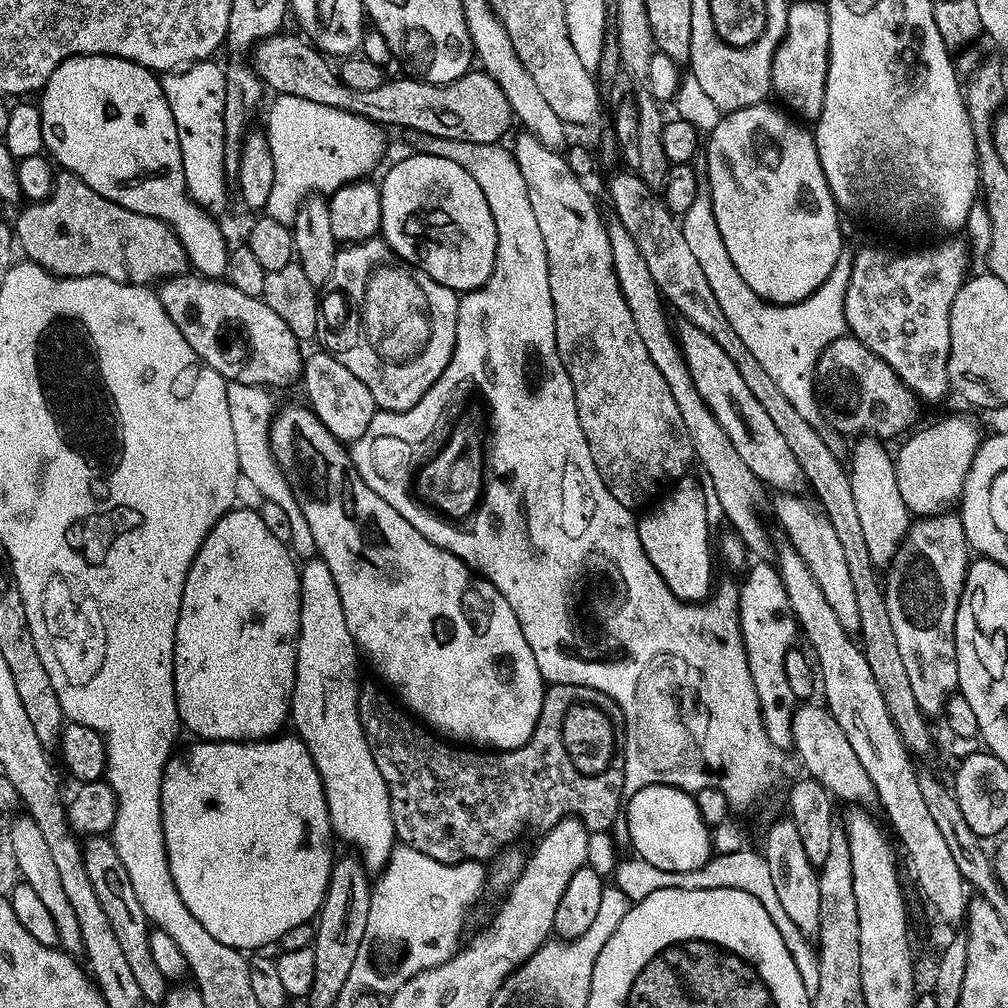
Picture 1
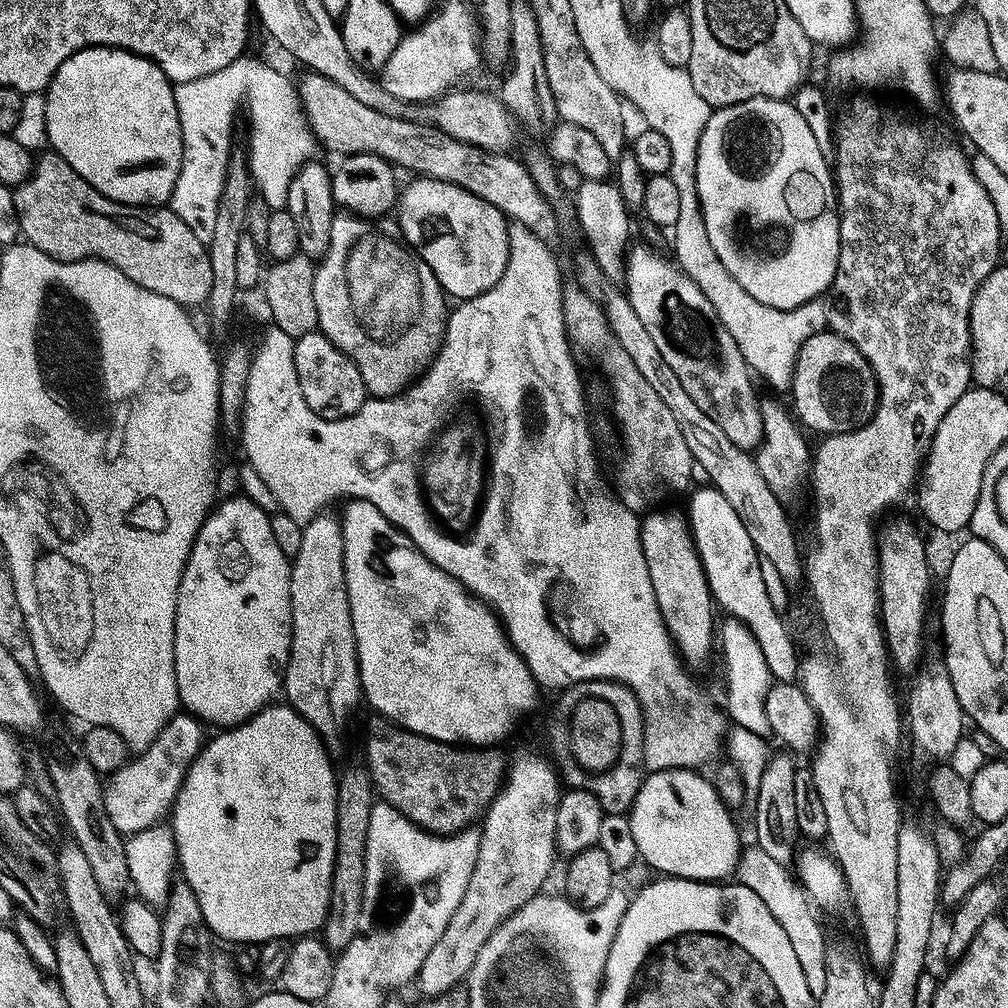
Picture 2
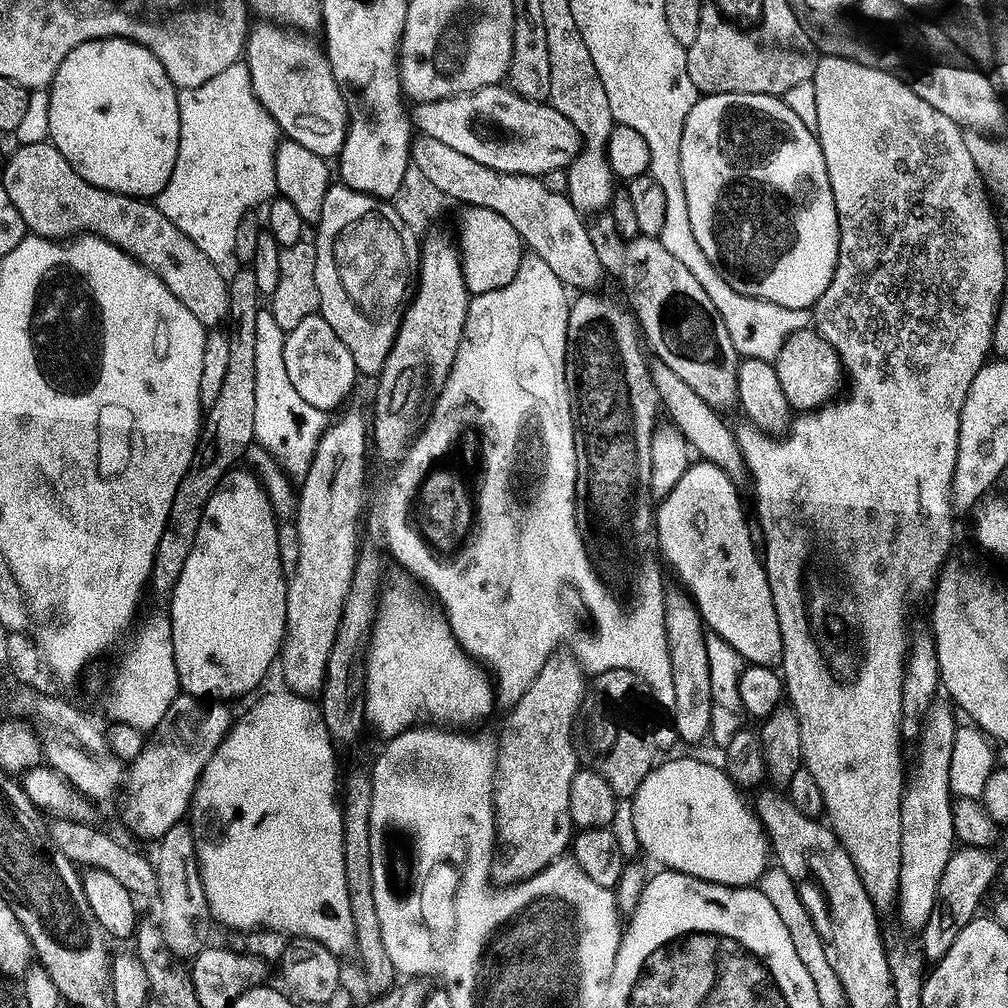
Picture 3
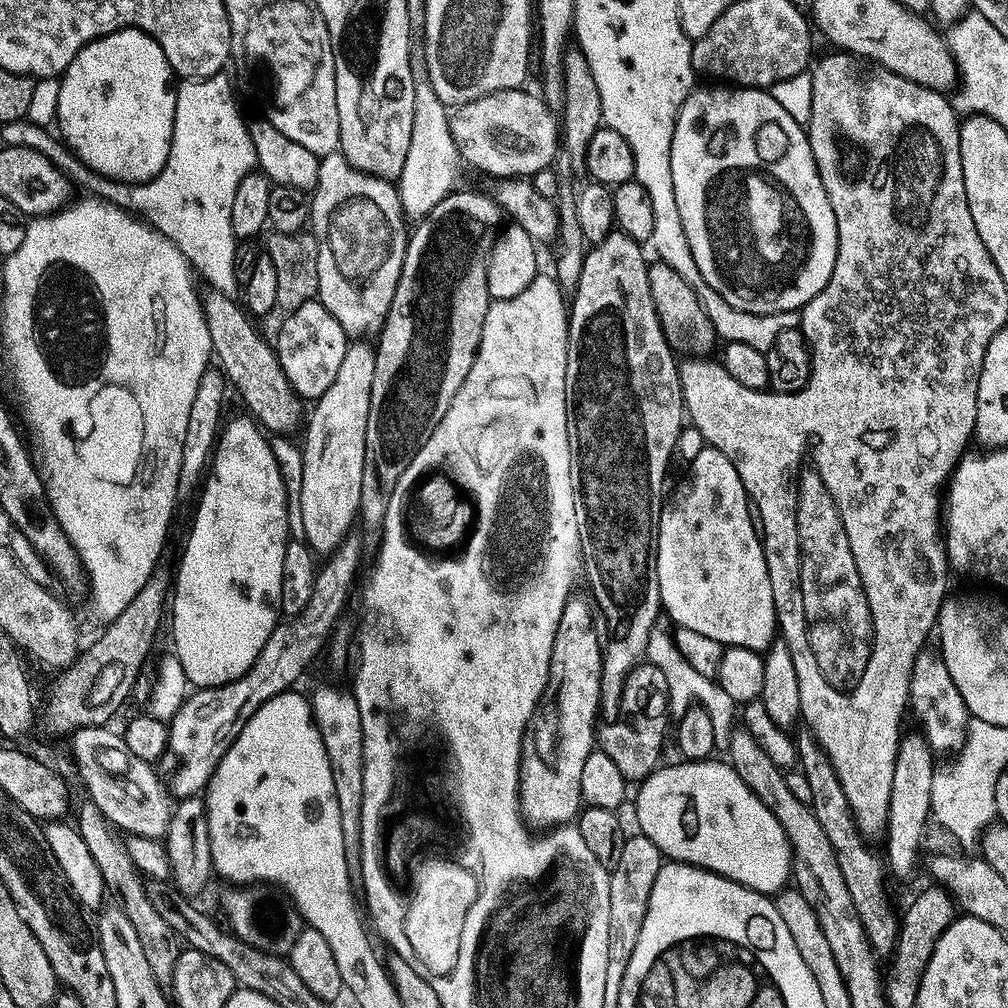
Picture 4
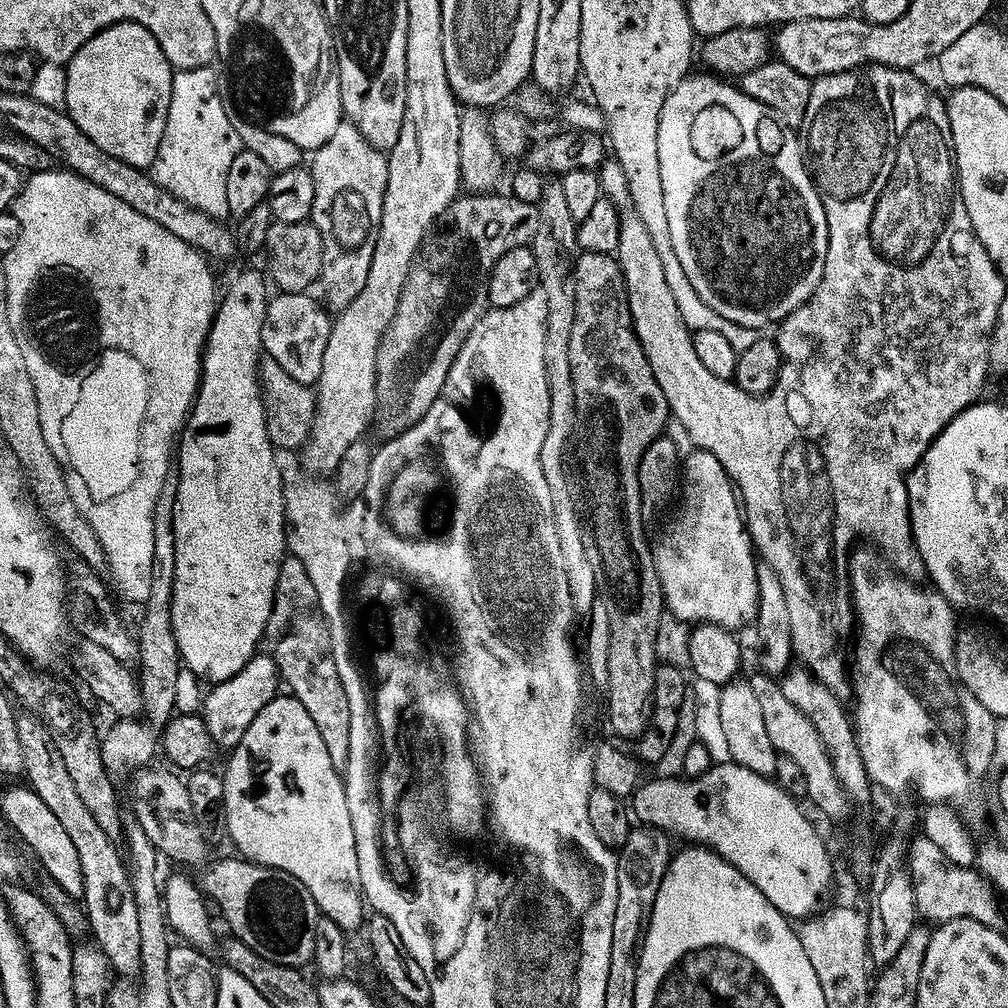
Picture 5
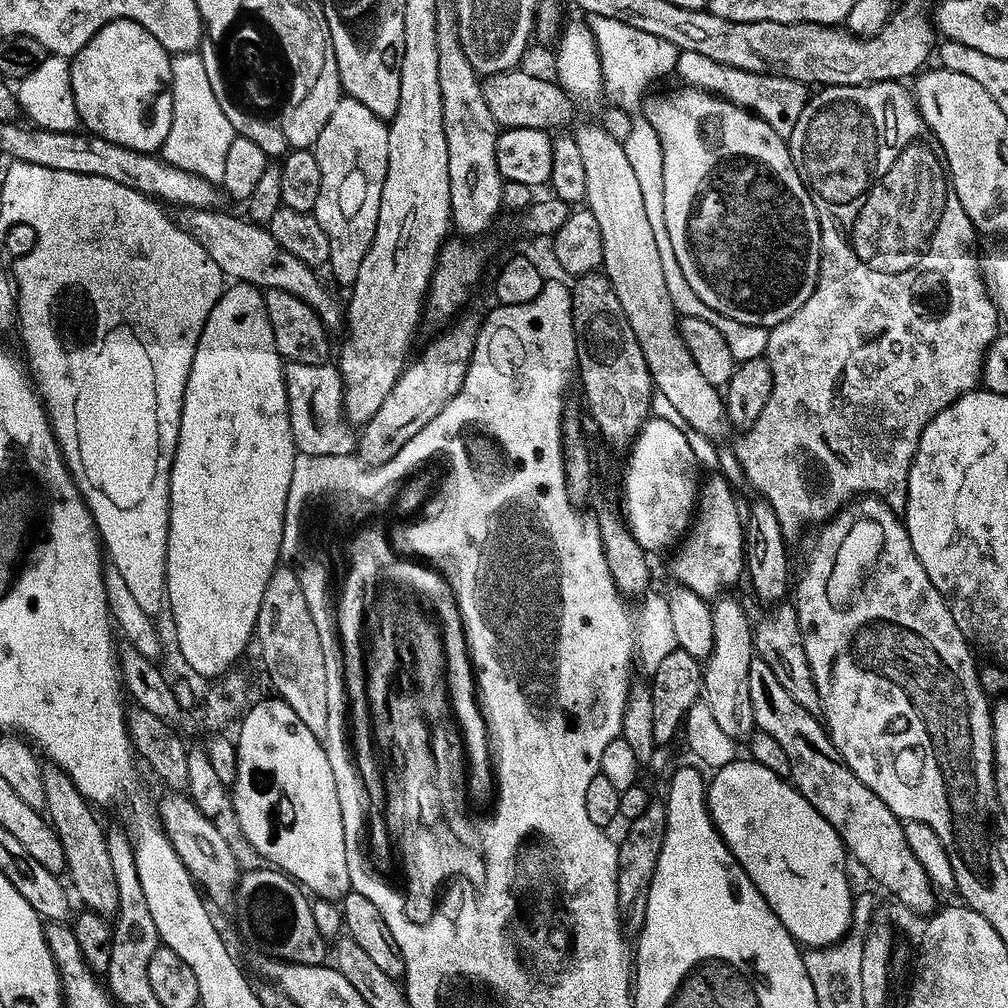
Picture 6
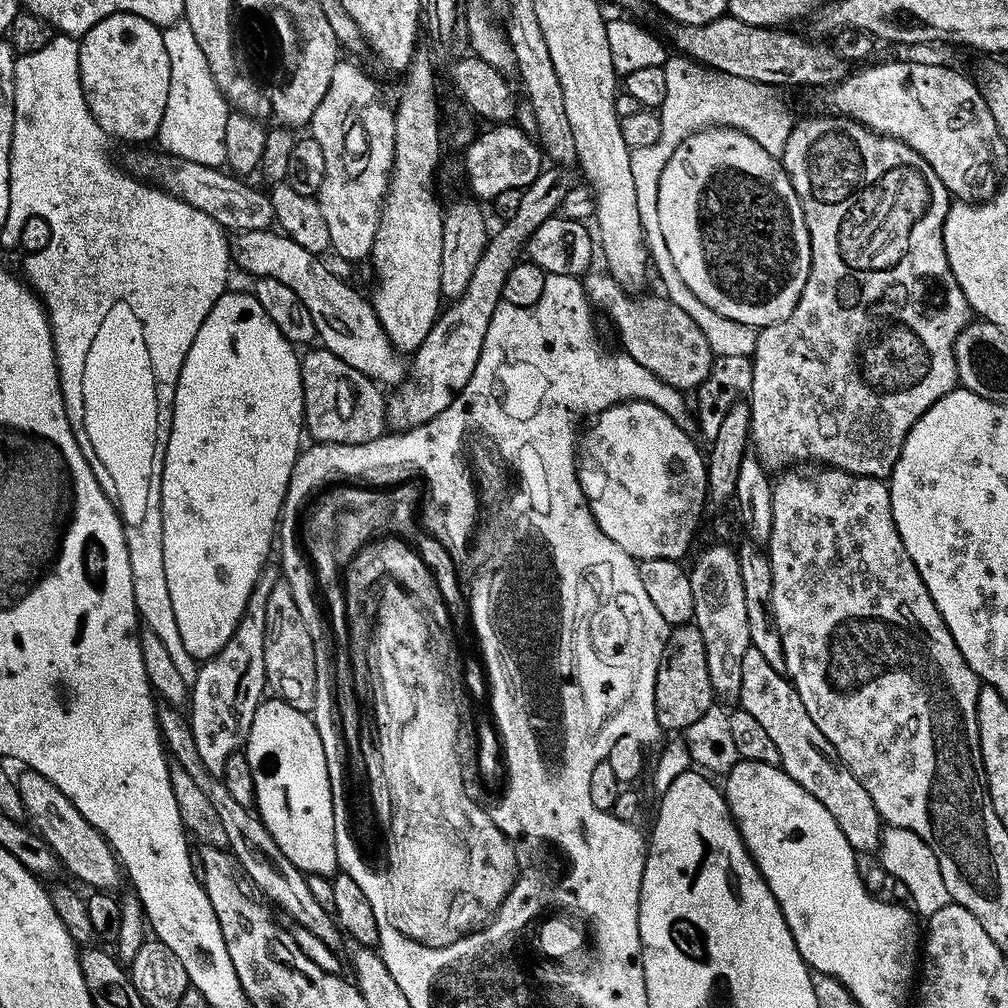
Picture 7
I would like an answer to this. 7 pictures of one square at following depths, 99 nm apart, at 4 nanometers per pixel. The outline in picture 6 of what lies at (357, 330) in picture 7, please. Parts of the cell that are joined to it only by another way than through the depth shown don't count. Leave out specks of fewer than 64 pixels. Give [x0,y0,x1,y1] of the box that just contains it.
[178,208,346,330]

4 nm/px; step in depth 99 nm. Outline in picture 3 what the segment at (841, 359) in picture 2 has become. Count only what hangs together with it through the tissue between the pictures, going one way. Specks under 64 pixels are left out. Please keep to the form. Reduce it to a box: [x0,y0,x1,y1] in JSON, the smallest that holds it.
[774,326,846,414]

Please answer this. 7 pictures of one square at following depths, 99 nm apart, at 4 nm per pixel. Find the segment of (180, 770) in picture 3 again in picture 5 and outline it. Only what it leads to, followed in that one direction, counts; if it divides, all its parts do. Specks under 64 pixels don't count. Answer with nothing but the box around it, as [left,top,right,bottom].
[200,652,280,750]

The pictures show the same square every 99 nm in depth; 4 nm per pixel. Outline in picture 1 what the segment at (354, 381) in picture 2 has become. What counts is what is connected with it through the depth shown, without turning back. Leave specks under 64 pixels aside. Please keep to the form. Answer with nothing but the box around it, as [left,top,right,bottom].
[303,350,378,442]

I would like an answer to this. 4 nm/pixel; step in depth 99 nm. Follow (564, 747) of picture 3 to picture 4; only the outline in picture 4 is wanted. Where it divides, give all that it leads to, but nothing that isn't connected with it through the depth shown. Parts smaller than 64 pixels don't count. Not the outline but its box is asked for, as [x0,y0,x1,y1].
[520,598,604,830]

